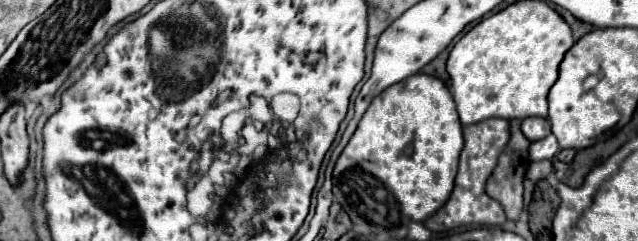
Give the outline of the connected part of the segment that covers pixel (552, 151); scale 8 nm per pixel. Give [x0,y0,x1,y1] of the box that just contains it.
[530,135,558,161]

